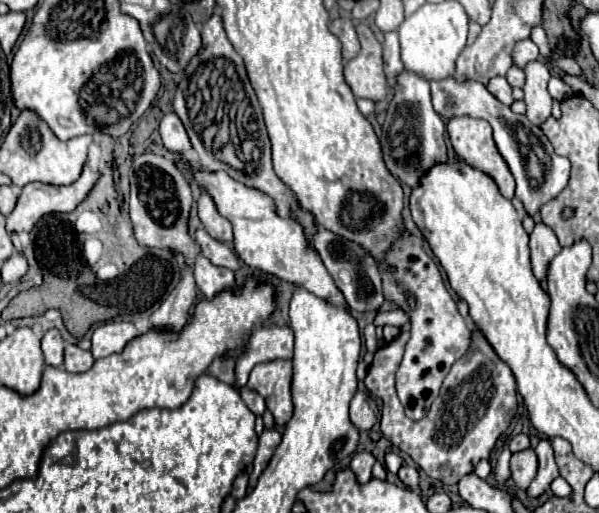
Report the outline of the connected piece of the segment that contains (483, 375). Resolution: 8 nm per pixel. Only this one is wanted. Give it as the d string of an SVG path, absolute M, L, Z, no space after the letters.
M401 330L395 340L387 342L375 352L375 358L365 376L365 386L373 398L383 400L381 434L393 446L409 454L429 478L443 484L457 484L465 474L475 470L479 460L491 456L499 436L509 428L517 412L515 378L513 372L509 374L509 366L497 358L489 342L485 342L485 338L481 338L481 334L475 330L469 352L465 358L455 362L453 370L443 380L439 398L433 402L427 416L421 420L409 420L401 410L399 398L395 394L395 372L409 336L409 330Z

